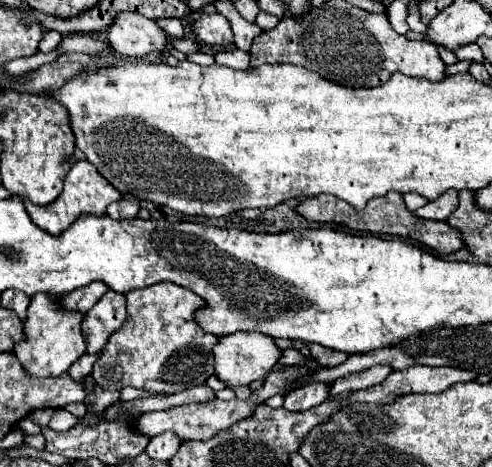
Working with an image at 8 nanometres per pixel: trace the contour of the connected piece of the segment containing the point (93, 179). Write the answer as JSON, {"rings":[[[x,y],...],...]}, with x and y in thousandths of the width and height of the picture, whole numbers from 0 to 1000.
{"rings":[[[154,343],[154,347],[146,351],[142,368],[138,368],[134,381],[130,381],[126,415],[122,415],[110,433],[93,437],[93,441],[77,441],[77,437],[57,433],[53,424],[45,424],[45,428],[49,428],[49,437],[53,437],[57,463],[65,467],[65,475],[69,475],[73,484],[98,493],[102,501],[122,501],[122,497],[130,497],[163,458],[195,458],[195,463],[207,463],[207,458],[215,458],[220,437],[228,437],[228,433],[236,433],[236,428],[244,428],[244,424],[248,424],[244,411],[240,411],[232,398],[224,398],[224,390],[211,385],[211,377],[203,377],[199,364],[195,364],[179,343]]]}

